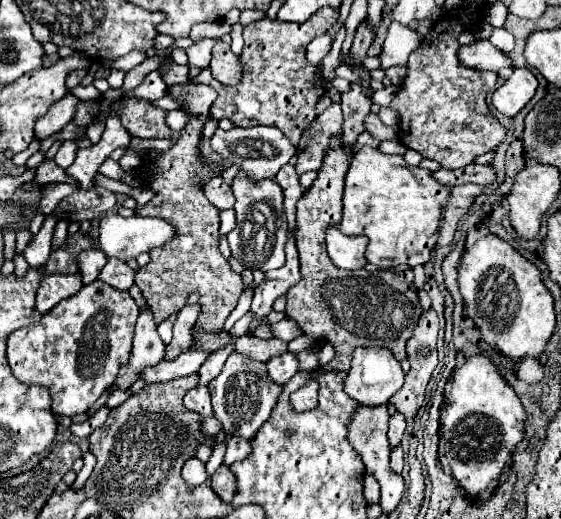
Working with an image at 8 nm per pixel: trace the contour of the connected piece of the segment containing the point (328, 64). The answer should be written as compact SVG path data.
M343 25L343 27L341 27L337 34L334 36L334 41L331 46L331 50L329 51L329 54L325 56L325 58L323 58L323 75L330 81L335 79L335 69L341 64L340 50L345 38L346 28Z

